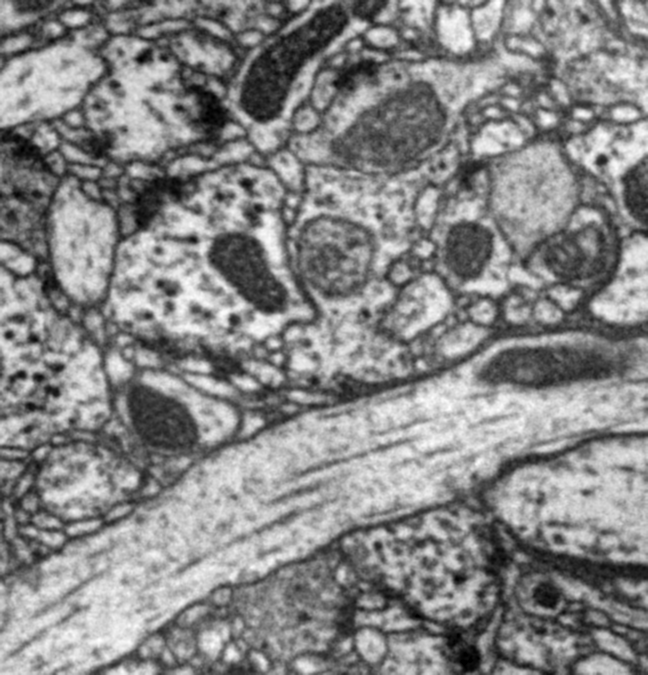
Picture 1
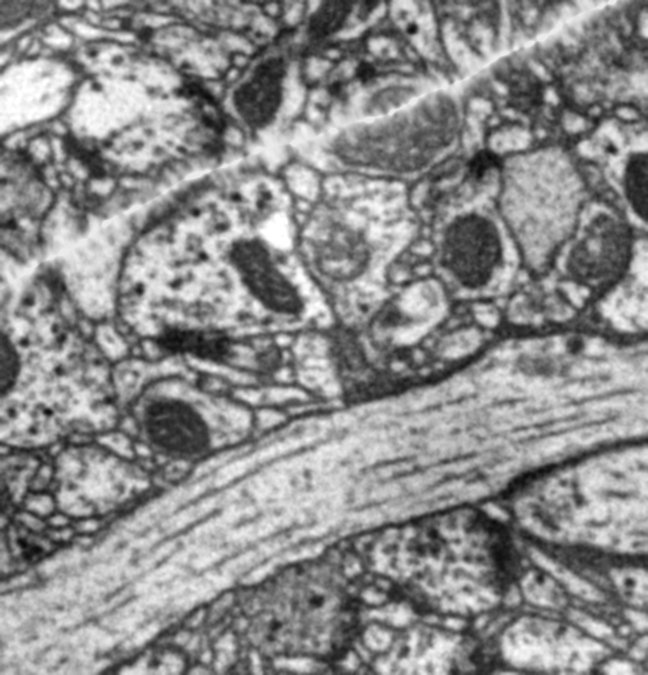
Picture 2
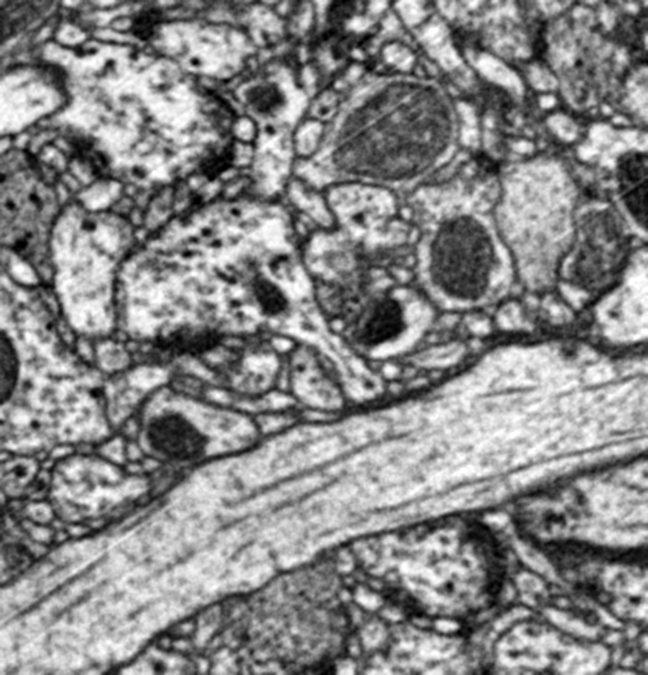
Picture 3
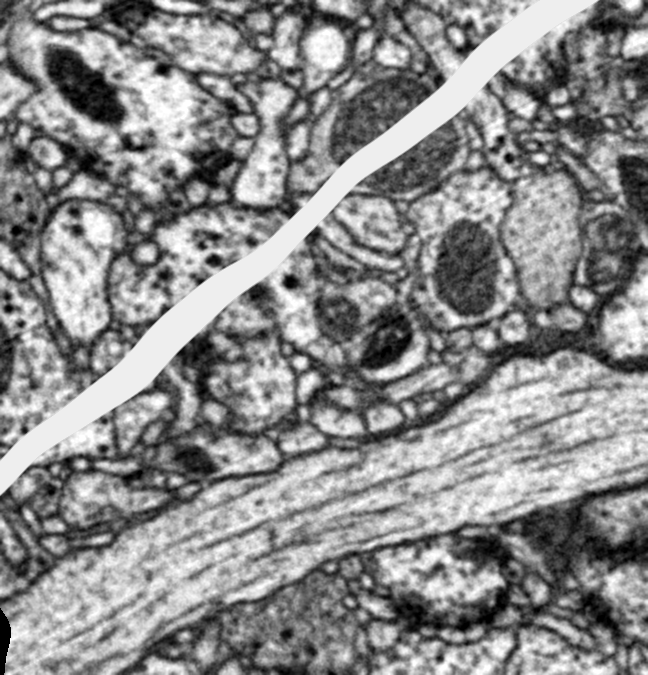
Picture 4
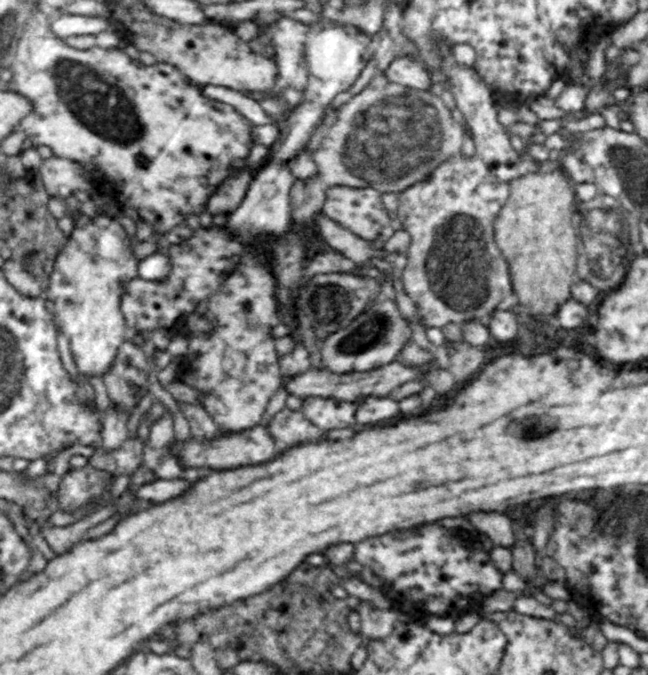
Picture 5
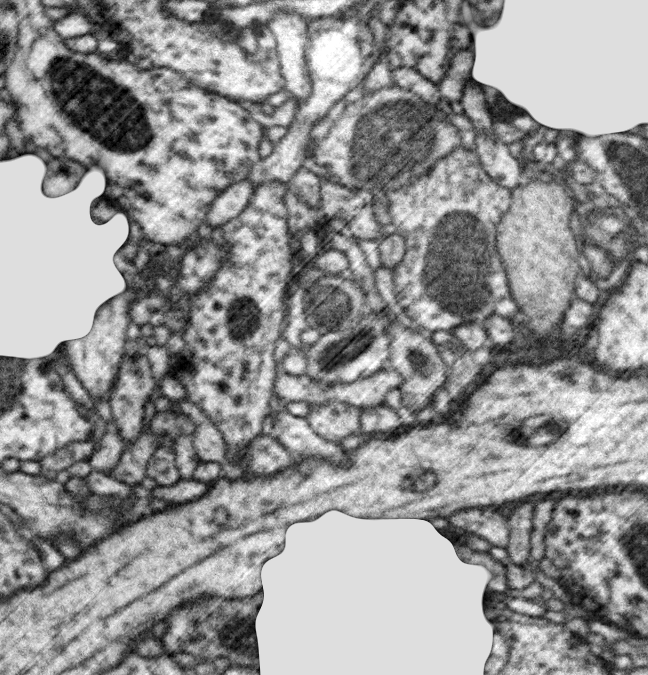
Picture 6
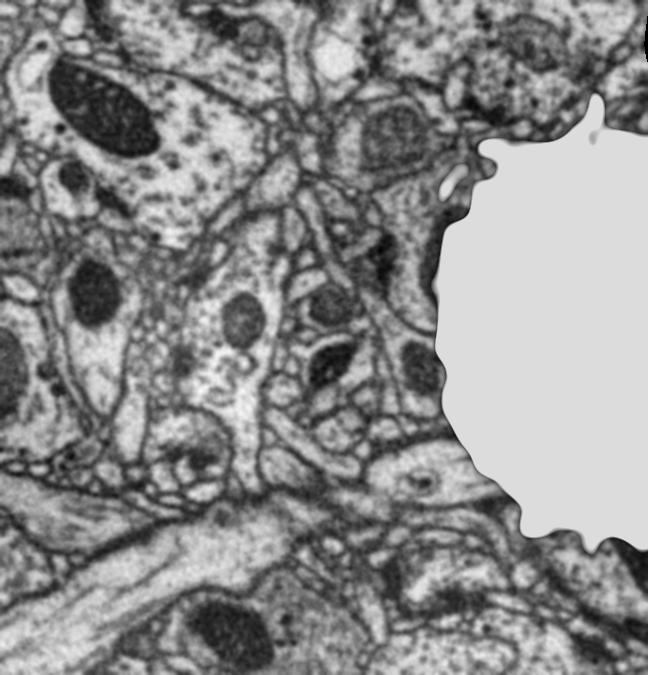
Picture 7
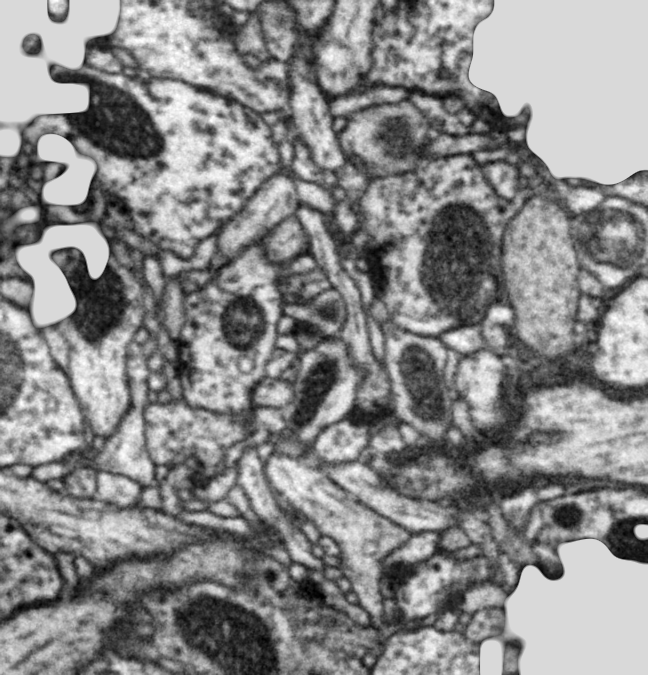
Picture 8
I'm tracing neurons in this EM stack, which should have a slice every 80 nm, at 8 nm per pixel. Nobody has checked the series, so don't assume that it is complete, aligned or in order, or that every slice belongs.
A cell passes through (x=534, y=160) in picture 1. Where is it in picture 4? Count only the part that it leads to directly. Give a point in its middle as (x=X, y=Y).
(x=540, y=232)

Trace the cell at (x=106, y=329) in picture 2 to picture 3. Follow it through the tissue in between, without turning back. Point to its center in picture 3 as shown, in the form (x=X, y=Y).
(x=111, y=355)

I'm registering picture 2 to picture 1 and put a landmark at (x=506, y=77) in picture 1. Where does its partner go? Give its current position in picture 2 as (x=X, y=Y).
(x=512, y=73)

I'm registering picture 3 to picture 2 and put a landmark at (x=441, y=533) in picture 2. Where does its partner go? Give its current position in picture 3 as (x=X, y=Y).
(x=434, y=536)

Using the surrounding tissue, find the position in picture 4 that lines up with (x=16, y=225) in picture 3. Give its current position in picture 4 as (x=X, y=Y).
(x=5, y=211)

